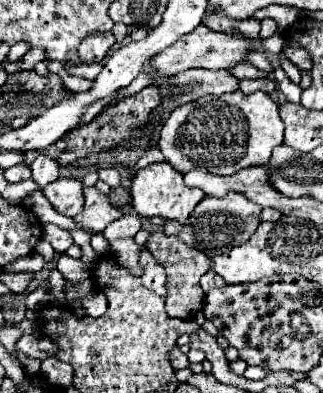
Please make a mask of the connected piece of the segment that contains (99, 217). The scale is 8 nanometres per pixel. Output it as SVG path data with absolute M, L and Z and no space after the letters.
M86 186L84 188L84 210L74 218L80 226L92 228L94 232L102 232L110 222L118 220L122 216L122 210L112 206L108 196L102 194L96 186Z

